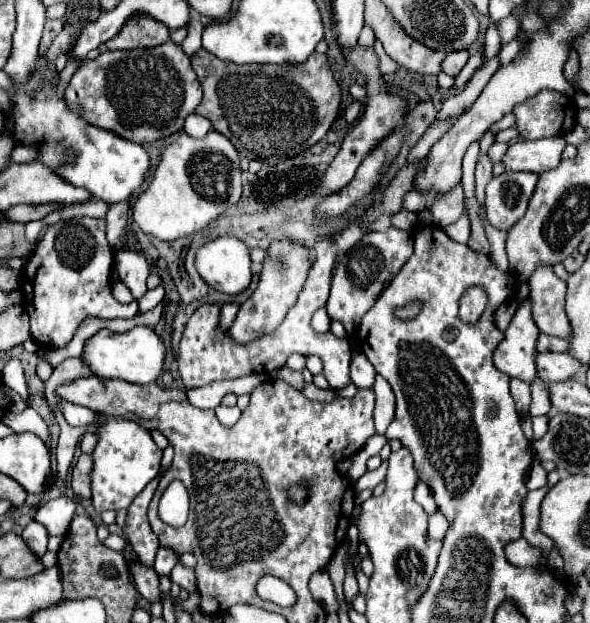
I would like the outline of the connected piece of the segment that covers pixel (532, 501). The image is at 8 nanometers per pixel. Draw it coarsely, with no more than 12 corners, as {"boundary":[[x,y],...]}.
{"boundary":[[548,487],[526,495],[524,531],[530,545],[548,557],[554,541],[540,531],[540,503]]}

